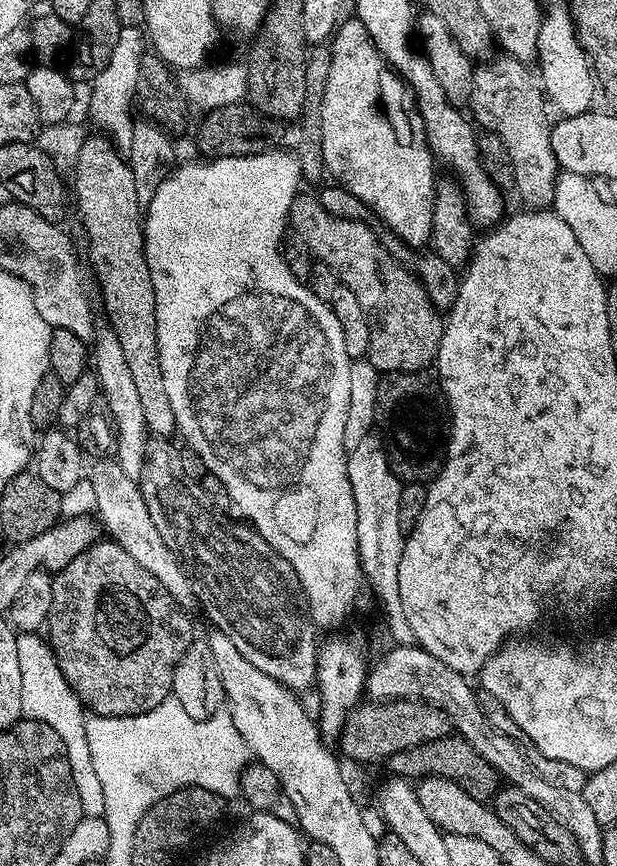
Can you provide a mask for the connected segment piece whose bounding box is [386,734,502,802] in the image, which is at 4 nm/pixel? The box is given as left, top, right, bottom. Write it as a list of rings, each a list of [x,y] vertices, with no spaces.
[[[455,734],[443,736],[434,742],[426,742],[422,746],[414,746],[410,750],[402,750],[386,761],[386,768],[389,768],[387,771],[391,775],[403,778],[441,776],[462,786],[462,790],[466,790],[470,798],[478,798],[485,802],[491,801],[502,787],[502,781],[494,770],[494,766],[486,762],[486,758],[482,758],[478,750],[470,746],[470,742],[466,742]]]

